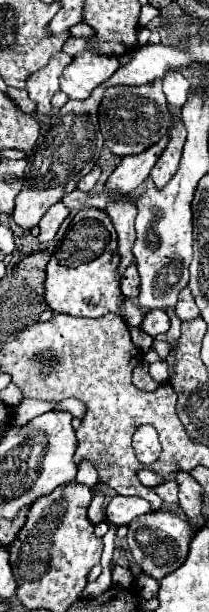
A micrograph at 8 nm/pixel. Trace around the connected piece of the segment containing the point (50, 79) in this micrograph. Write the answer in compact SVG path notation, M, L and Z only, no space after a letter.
M57 52L55 56L51 56L47 66L43 66L33 76L29 76L25 90L29 92L31 100L37 104L37 112L41 112L41 114L51 112L51 98L59 90L59 76L71 60L73 60L73 56L69 56L65 52Z

